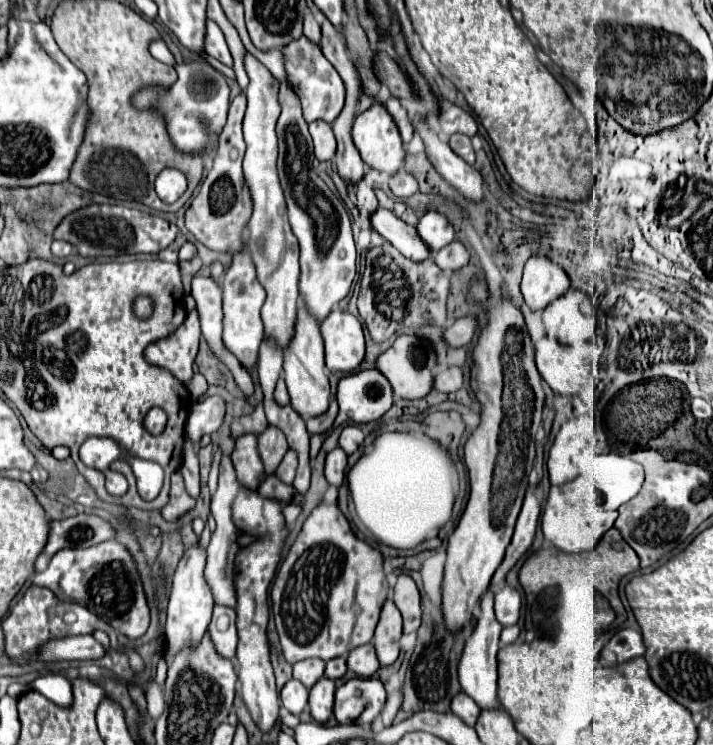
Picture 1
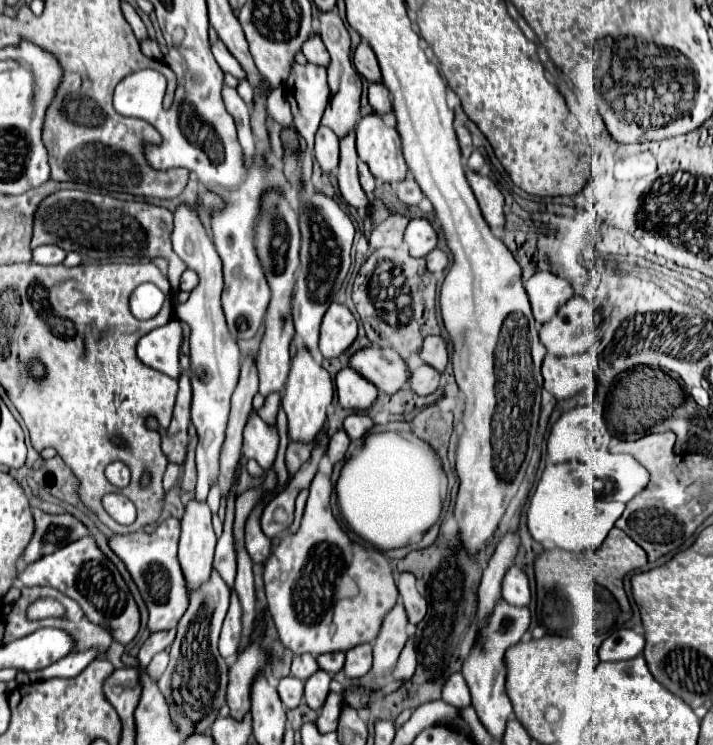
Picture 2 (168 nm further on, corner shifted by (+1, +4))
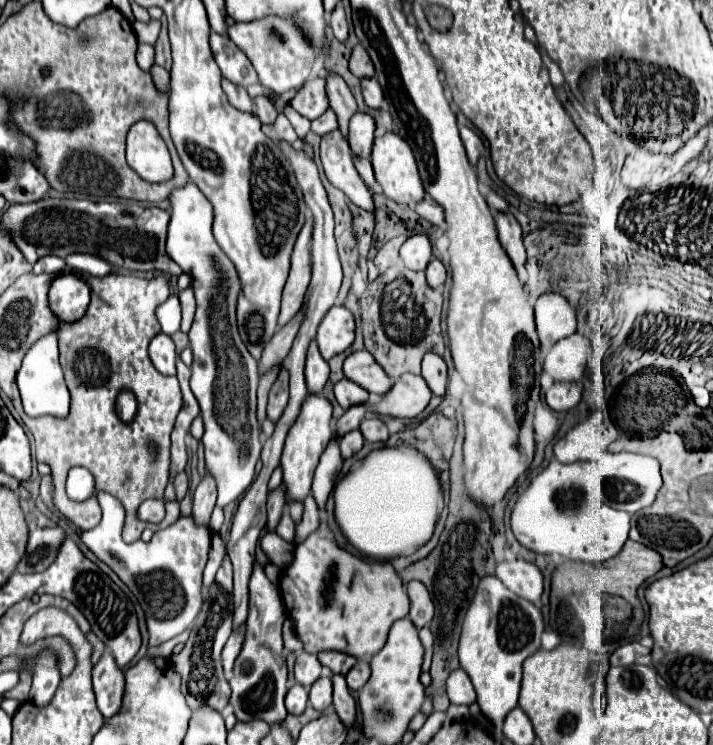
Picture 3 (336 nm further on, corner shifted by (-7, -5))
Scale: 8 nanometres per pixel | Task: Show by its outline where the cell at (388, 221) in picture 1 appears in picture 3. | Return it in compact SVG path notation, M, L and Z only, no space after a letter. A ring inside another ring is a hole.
M355 112L349 122L349 146L353 154L361 158L371 156L373 132L375 132L375 120L365 112Z

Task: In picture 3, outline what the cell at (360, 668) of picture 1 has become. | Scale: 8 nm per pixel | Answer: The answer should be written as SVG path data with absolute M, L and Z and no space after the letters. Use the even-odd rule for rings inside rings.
M359 660L349 672L347 672L347 686L349 690L361 690L365 682L369 680L369 664L365 660Z

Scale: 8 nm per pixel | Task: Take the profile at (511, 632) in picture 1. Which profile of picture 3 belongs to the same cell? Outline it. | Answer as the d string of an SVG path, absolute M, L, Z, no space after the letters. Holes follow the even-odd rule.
M483 576L473 600L465 610L465 624L461 626L459 638L459 664L469 674L481 712L495 724L503 726L509 710L517 706L521 686L521 664L527 656L535 654L541 646L545 622L541 610L509 592L497 576Z

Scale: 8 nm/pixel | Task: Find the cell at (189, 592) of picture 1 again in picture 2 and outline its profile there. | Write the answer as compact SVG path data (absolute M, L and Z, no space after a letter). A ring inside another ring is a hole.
M189 501L181 519L181 541L179 541L179 565L189 587L189 595L205 583L211 575L213 553L217 537L211 525L211 511L207 503Z

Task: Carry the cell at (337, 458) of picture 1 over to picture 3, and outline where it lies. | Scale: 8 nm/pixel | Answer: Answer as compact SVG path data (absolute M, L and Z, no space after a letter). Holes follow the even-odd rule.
M353 430L353 432L347 432L343 438L341 438L341 454L343 458L349 458L353 456L359 448L361 448L361 442L363 442L363 434L359 430Z

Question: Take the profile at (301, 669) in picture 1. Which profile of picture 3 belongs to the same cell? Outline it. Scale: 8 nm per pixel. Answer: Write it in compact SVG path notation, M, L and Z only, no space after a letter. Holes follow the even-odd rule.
M301 652L301 654L297 656L297 662L295 662L295 680L297 680L301 686L309 688L309 686L321 676L321 672L323 672L323 666L321 666L321 662L317 660L315 654Z

